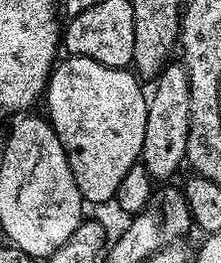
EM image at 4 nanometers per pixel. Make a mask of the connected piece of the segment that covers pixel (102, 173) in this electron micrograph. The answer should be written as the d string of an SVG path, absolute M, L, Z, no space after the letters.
M68 56L57 61L52 75L48 77L48 88L46 91L46 102L48 98L48 114L46 113L47 121L52 123L54 132L58 136L58 140L62 144L62 148L68 157L70 164L70 172L74 172L74 180L78 184L78 192L84 197L85 203L92 202L109 202L111 203L118 192L118 184L122 184L122 176L126 176L126 172L130 172L130 168L140 162L140 153L142 152L142 144L146 140L146 116L148 115L148 98L146 90L142 85L141 79L137 77L131 69L121 68L119 66L107 66L106 64L98 64L98 60L90 60L89 58L78 58Z

